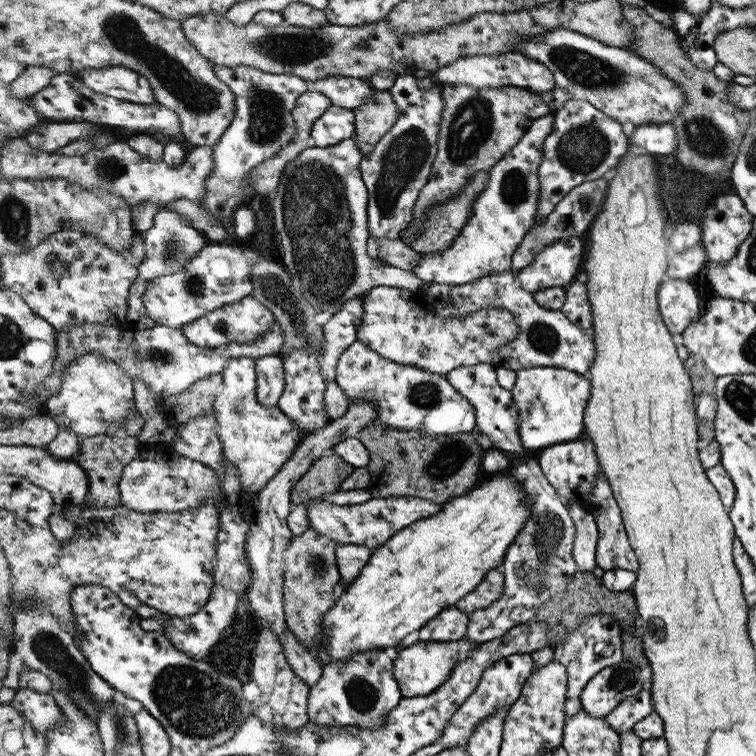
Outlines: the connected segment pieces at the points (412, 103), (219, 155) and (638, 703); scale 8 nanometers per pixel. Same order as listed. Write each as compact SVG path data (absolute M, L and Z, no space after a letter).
M397 75L394 86L388 91L399 106L399 120L363 158L361 165L364 182L370 191L371 237L376 242L384 238L398 239L410 225L415 202L430 180L435 157L438 156L440 125L445 108L443 87L434 80L430 88L421 89L417 85L419 81L414 75Z
M215 64L216 73L235 94L235 120L223 132L215 146L216 169L208 177L208 197L202 204L210 214L218 216L223 228L232 226L234 212L248 196L244 189L244 178L256 165L276 156L280 149L295 140L298 127L294 119L294 108L299 97L311 89L309 82L293 74L272 74L252 66L220 66Z
M644 689L634 697L620 702L614 712L607 714L606 721L611 724L613 730L623 735L624 732L633 731L633 727L650 712L654 712L652 693Z

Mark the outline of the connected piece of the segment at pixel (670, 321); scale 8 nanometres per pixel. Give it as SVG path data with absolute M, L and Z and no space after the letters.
M666 279L659 291L660 311L663 314L664 323L672 334L682 334L686 332L692 324L692 320L700 316L700 298L696 288L689 281L680 281L675 279Z

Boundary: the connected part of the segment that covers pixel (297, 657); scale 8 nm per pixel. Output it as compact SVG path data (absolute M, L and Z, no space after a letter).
M287 629L287 634L285 634L282 642L284 642L283 651L286 660L290 667L294 669L294 673L302 678L304 683L308 683L308 687L316 685L323 673L323 666L315 655L296 639L290 629Z

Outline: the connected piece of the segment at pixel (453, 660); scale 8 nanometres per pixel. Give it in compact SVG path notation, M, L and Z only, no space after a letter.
M465 636L452 642L421 641L402 649L396 656L393 665L394 678L400 686L402 697L411 698L432 694L451 677L451 670L460 662L471 656L472 649L476 648L474 642Z

